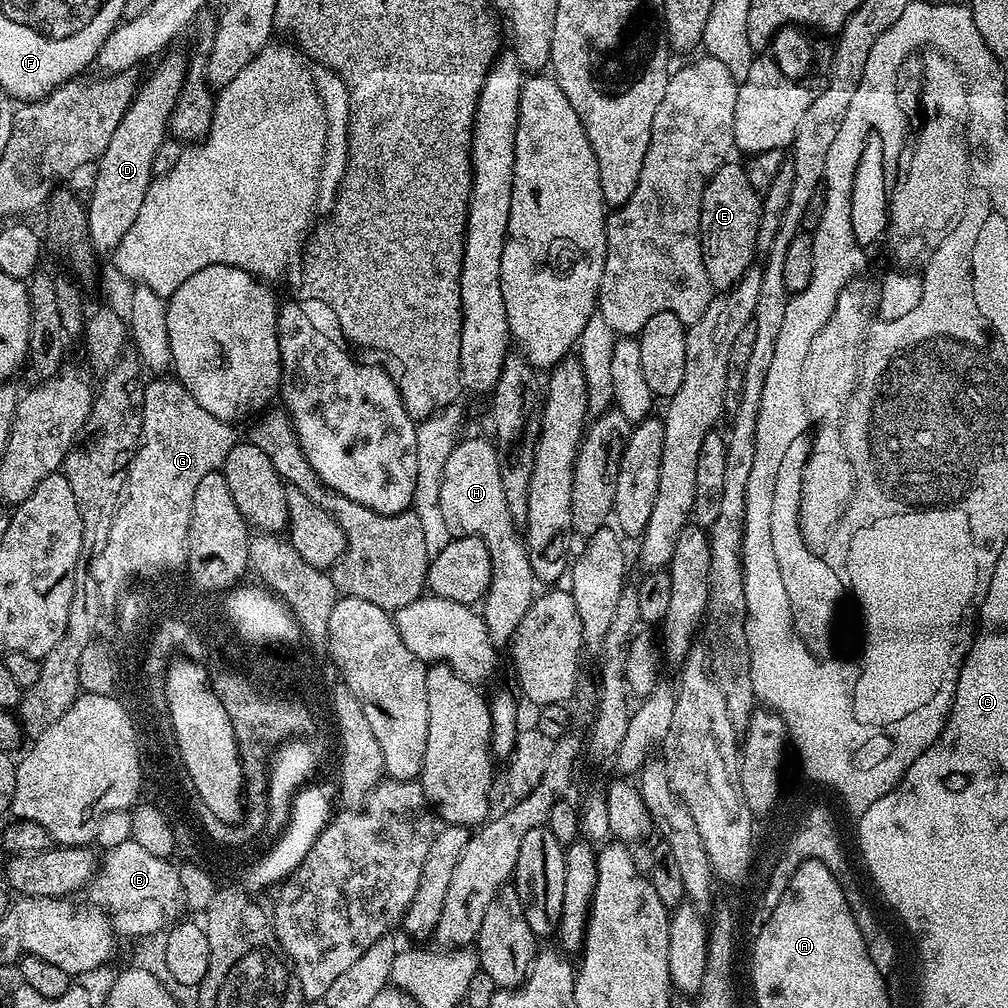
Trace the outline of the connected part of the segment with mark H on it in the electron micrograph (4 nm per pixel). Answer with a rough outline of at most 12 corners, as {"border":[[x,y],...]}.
{"border":[[496,445],[446,458],[439,519],[488,547],[480,613],[507,645],[538,581],[506,506]]}

